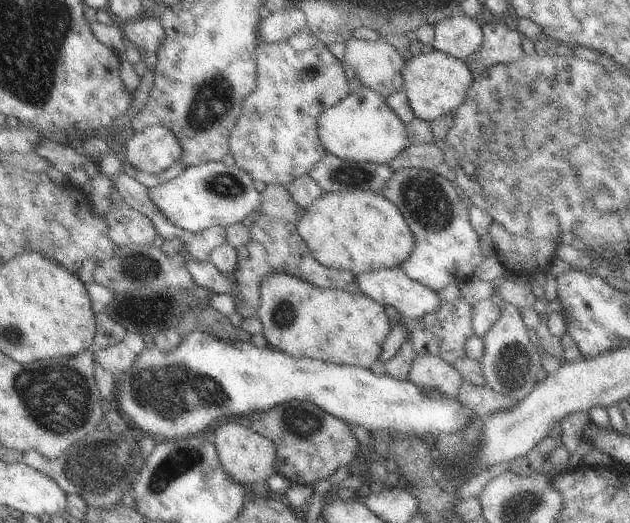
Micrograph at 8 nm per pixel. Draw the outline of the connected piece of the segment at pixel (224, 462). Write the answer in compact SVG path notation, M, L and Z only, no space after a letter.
M229 420L217 423L212 431L215 435L214 445L221 465L234 482L250 488L255 482L268 480L276 474L277 448L275 444L271 443L271 440L260 436L251 428L239 424L239 422L230 422Z

